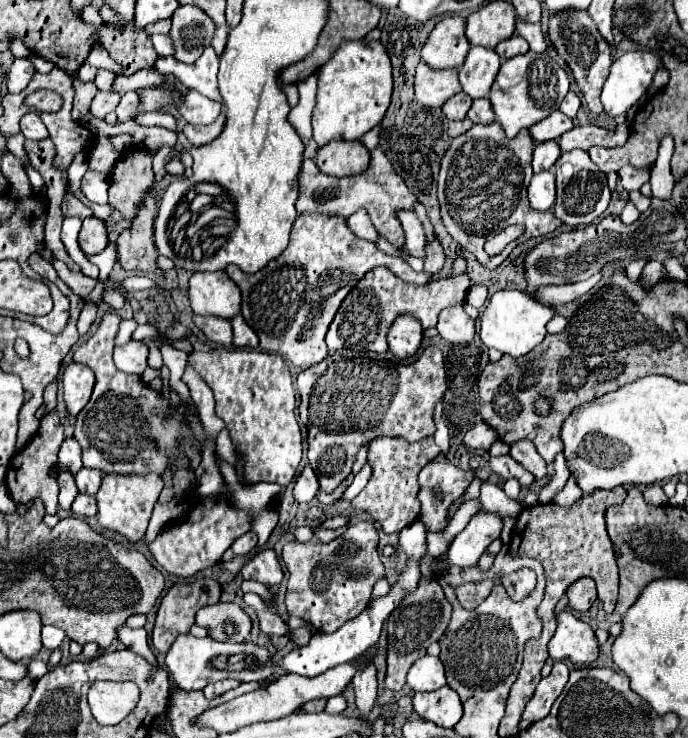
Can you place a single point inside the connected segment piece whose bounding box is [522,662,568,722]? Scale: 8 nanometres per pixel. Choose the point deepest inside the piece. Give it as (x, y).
(549, 689)

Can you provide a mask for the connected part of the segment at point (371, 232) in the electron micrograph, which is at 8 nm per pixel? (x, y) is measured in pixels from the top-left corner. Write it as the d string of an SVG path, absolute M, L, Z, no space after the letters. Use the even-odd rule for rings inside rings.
M358 210L356 214L352 214L348 218L348 226L352 232L356 232L358 238L366 238L370 242L378 242L378 232L374 228L374 224L370 222L370 216L366 210Z

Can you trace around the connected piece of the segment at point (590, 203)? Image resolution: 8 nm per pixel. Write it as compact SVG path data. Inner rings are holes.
M572 150L564 152L558 162L554 164L556 174L556 204L554 204L554 216L564 222L570 228L586 226L594 222L608 206L610 202L610 188L606 184L606 174L598 170L598 166L590 160L588 152L584 150Z

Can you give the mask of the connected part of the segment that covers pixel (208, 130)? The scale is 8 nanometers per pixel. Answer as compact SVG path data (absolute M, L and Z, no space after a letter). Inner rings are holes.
M220 114L212 124L208 126L192 126L192 124L186 124L184 126L184 134L186 138L194 144L194 146L204 146L204 144L210 144L222 130L224 130L224 122L226 122L226 116Z

